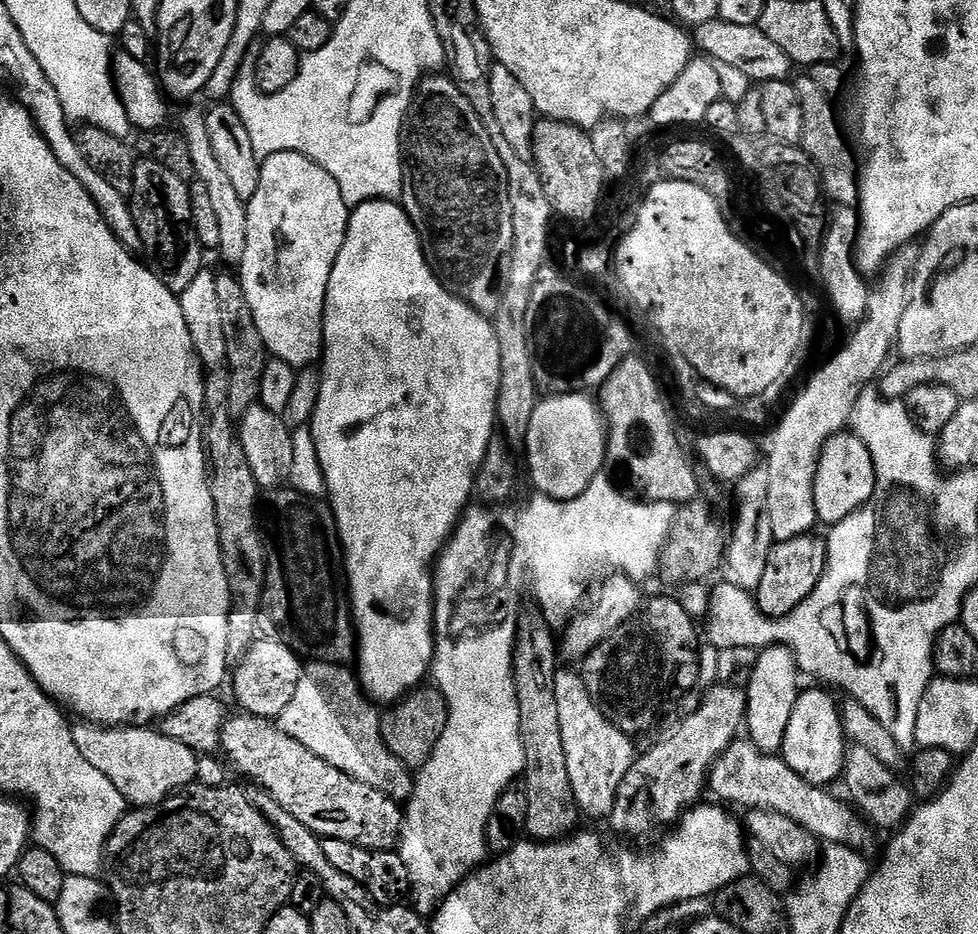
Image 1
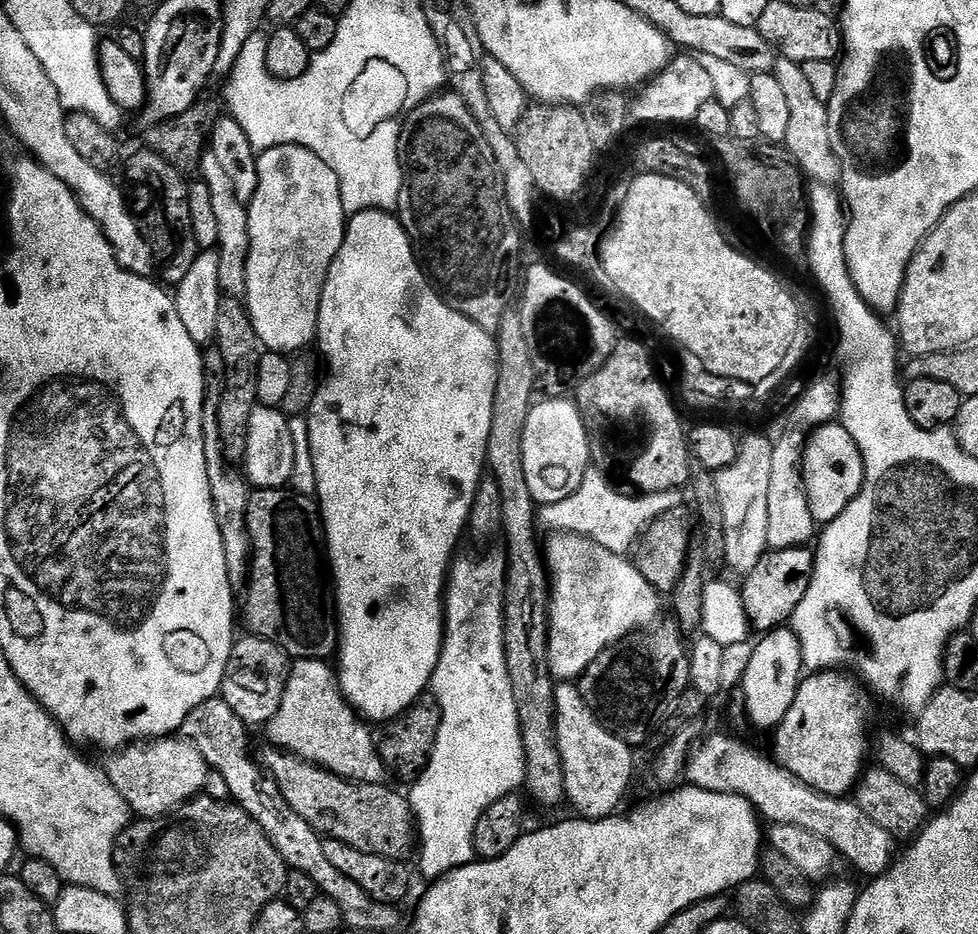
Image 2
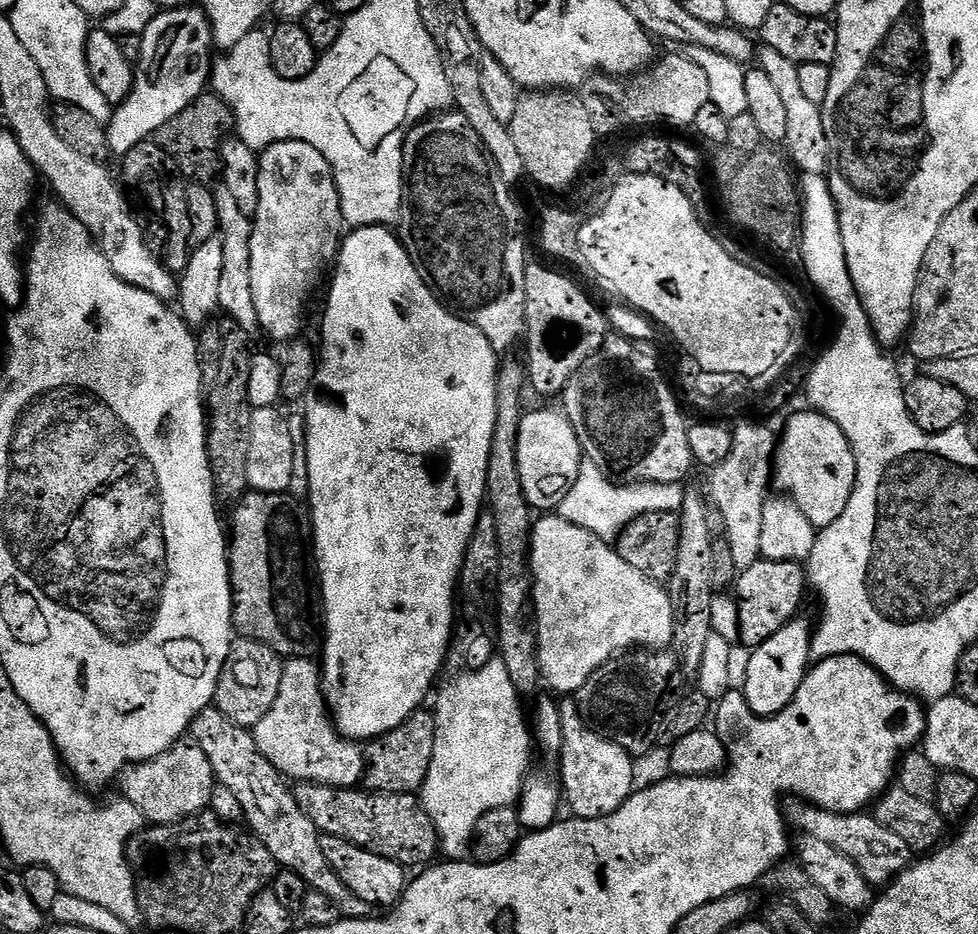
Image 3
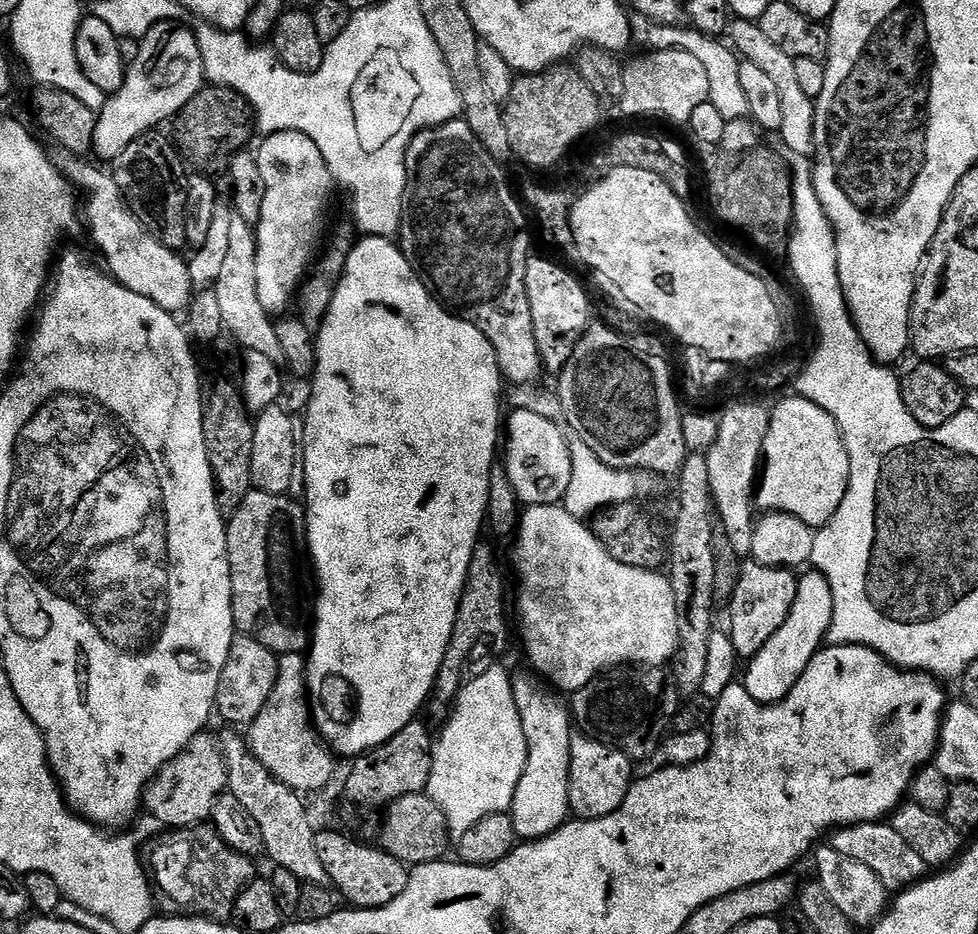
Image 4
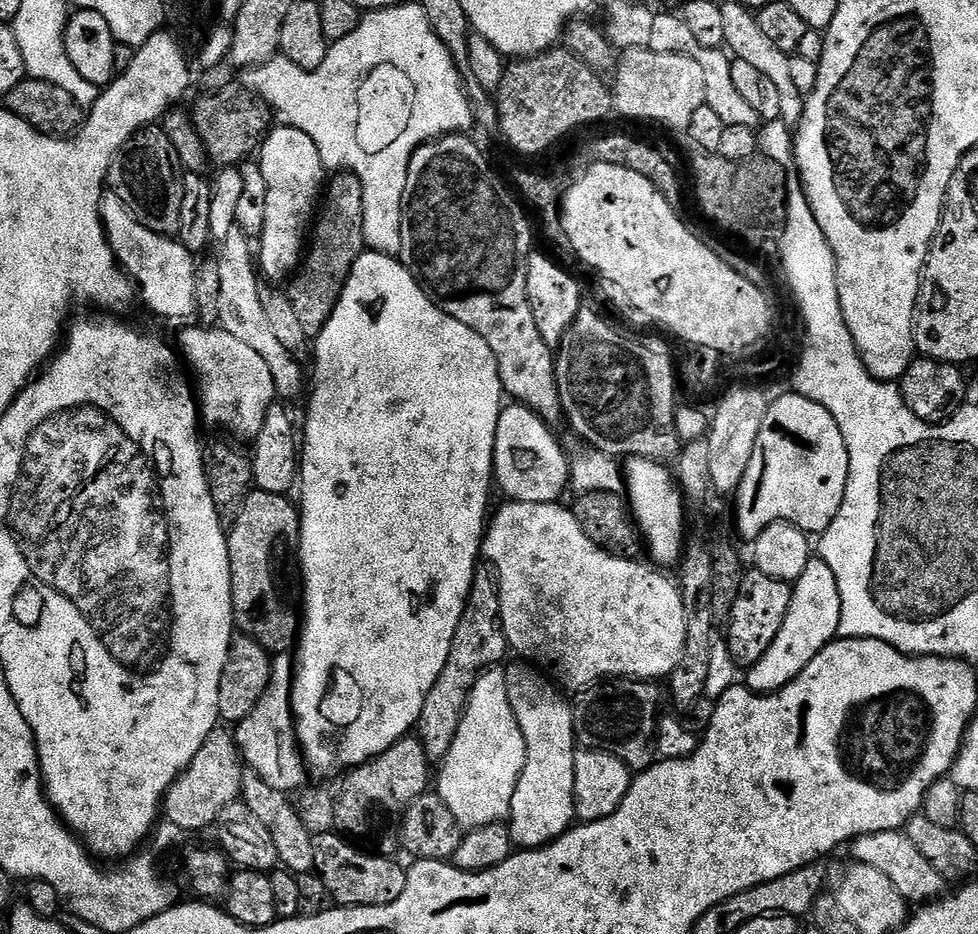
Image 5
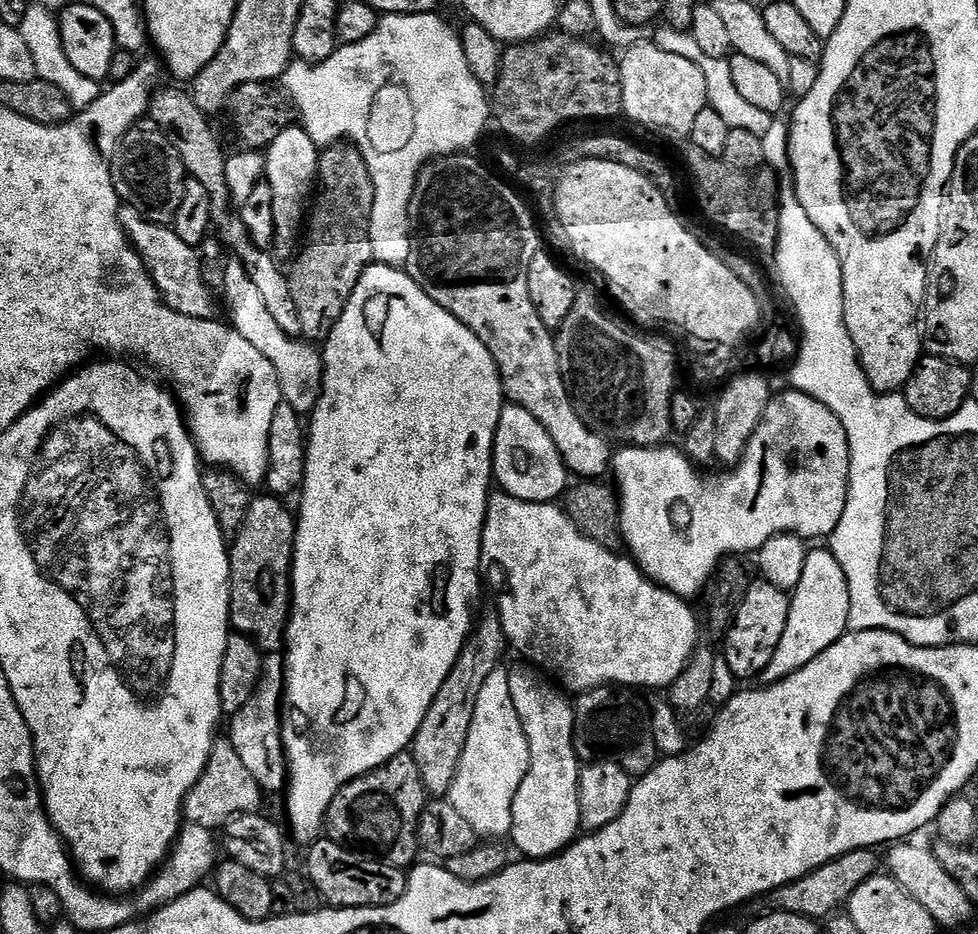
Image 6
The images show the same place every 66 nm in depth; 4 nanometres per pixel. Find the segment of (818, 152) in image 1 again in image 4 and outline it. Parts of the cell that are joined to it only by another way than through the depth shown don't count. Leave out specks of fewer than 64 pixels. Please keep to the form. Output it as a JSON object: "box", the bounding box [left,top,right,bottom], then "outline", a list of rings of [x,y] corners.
{"box":[730,19,816,157],"outline":[[[733,19],[730,29],[731,47],[743,59],[754,62],[754,66],[759,66],[764,73],[774,81],[778,89],[780,101],[782,101],[782,126],[778,133],[779,139],[784,139],[784,148],[794,154],[802,154],[811,157],[816,151],[814,136],[814,118],[816,117],[816,105],[813,100],[806,98],[806,94],[801,90],[794,70],[794,60],[790,54],[778,50],[778,46],[767,40],[766,34],[762,34],[759,23],[754,20]]]}

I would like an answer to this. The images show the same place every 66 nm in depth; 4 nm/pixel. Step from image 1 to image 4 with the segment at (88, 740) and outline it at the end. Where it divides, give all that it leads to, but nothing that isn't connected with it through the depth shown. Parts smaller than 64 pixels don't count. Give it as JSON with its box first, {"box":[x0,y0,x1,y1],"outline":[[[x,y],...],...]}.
{"box":[143,734,228,830],"outline":[[[201,734],[195,736],[188,747],[184,751],[179,752],[171,762],[164,767],[164,771],[157,774],[155,780],[148,785],[144,799],[143,807],[148,808],[148,812],[152,816],[156,816],[156,820],[160,824],[165,824],[165,829],[175,830],[178,828],[195,828],[203,825],[205,822],[211,821],[211,811],[214,810],[214,804],[218,801],[220,795],[226,792],[228,786],[228,771],[226,770],[226,762],[224,755],[220,749],[217,739],[209,734]]]}

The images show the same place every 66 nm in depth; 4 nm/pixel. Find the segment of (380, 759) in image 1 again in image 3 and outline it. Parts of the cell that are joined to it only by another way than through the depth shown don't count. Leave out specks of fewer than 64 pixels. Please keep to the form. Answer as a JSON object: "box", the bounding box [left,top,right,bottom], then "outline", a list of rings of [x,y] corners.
{"box":[251,659,366,789],"outline":[[[285,659],[278,698],[274,698],[274,706],[270,706],[262,722],[251,729],[252,737],[258,742],[258,750],[262,750],[262,758],[289,781],[355,789],[363,781],[366,771],[364,748],[355,740],[347,740],[333,724],[324,701],[321,675],[315,659]]]}

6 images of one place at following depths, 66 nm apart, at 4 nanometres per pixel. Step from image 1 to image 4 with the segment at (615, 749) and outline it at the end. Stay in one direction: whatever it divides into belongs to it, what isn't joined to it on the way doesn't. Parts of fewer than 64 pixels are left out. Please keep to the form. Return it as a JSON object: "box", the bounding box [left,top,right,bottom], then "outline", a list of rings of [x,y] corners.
{"box":[568,734,633,820],"outline":[[[583,734],[573,735],[570,742],[570,782],[568,783],[568,807],[577,820],[601,820],[614,814],[622,806],[630,786],[633,761],[626,754],[614,750]]]}

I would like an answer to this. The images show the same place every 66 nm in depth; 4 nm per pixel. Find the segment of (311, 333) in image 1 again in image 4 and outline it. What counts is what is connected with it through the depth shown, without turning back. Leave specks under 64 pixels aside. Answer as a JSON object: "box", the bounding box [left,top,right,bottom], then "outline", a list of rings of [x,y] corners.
{"box":[254,132,334,314],"outline":[[[274,132],[261,140],[264,141],[260,144],[260,152],[255,153],[255,158],[258,170],[262,170],[266,198],[262,198],[262,218],[254,226],[258,302],[262,302],[269,314],[284,314],[287,313],[284,311],[288,303],[291,300],[293,303],[304,277],[313,267],[318,249],[325,239],[334,181],[330,166],[326,166],[326,158],[322,158],[322,150],[318,150],[318,146],[314,146],[306,134]]]}

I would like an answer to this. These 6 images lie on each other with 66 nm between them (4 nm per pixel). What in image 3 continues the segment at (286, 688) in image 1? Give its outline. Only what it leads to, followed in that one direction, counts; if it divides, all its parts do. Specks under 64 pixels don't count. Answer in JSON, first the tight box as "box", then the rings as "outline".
{"box":[214,639,284,730],"outline":[[[233,639],[230,654],[222,666],[222,674],[218,678],[214,706],[230,718],[238,726],[249,730],[262,722],[270,706],[274,706],[274,698],[278,698],[278,685],[282,682],[284,660],[270,646],[257,640]]]}

